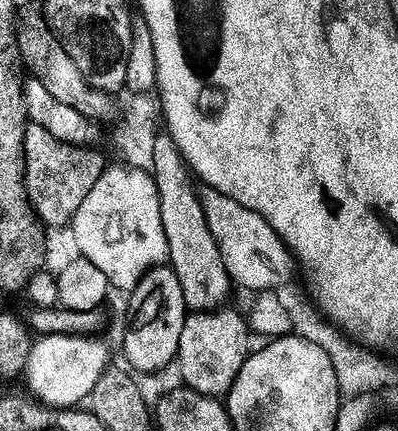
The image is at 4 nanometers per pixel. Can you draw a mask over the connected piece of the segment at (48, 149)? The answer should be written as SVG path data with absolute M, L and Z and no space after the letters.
M27 122L24 145L24 185L30 208L47 228L65 228L74 218L76 209L84 201L84 197L96 185L102 172L108 166L100 152L93 146L77 147L71 143L57 139L48 133L41 123Z

